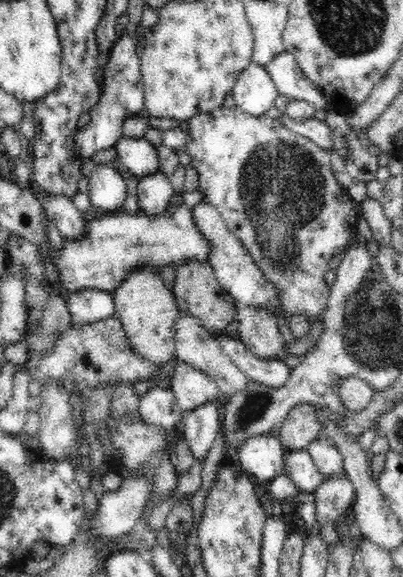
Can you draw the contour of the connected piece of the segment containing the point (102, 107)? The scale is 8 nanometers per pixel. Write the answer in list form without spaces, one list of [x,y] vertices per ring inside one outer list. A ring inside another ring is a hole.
[[[125,30],[112,43],[108,58],[102,65],[103,83],[98,102],[90,109],[90,122],[75,134],[75,154],[79,158],[92,158],[97,151],[115,147],[122,136],[122,127],[130,116],[137,115],[144,108],[144,86],[141,83],[140,57],[137,45]]]

